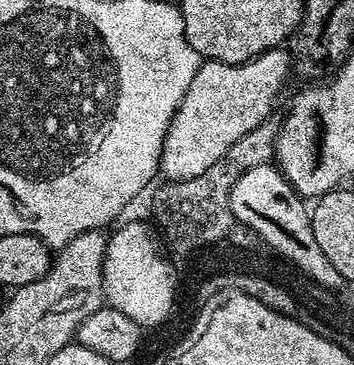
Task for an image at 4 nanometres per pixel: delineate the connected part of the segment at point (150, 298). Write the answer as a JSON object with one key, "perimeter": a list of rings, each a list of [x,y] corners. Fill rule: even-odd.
{"perimeter":[[[141,221],[118,224],[108,234],[105,242],[103,283],[108,304],[123,311],[127,319],[142,327],[160,327],[170,320],[173,296],[177,293],[177,281],[167,258],[161,254],[158,238]]]}

